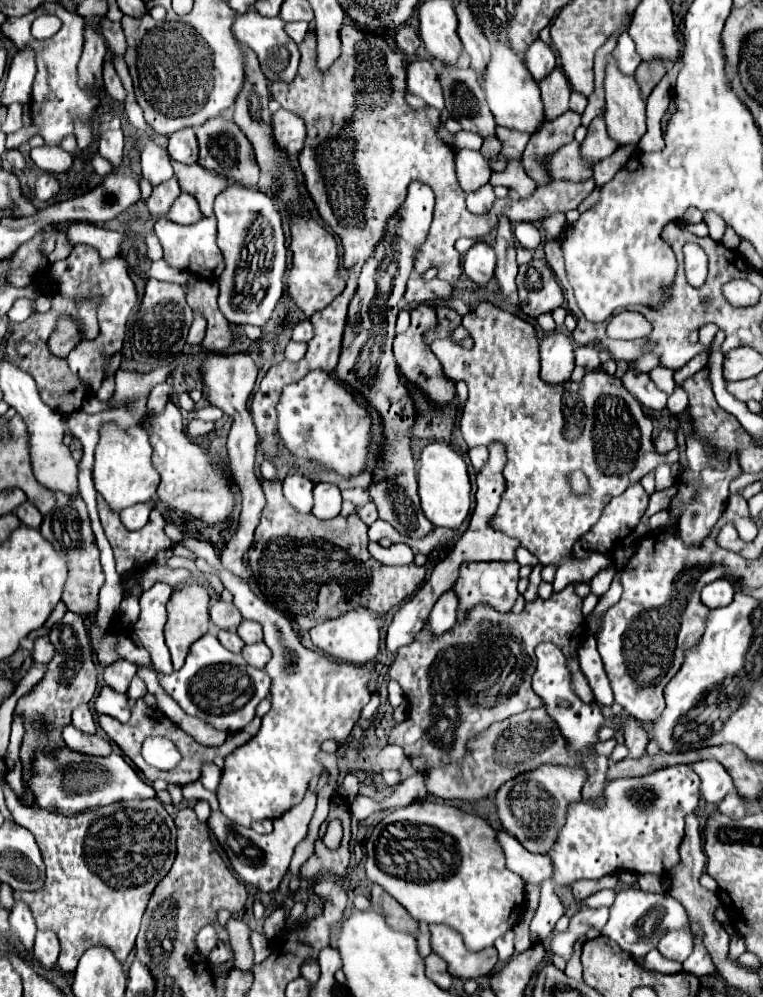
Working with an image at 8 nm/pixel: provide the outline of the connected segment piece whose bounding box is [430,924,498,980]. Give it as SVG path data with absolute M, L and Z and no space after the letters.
M430 924L430 932L432 932L432 950L434 954L448 962L448 970L452 976L462 980L476 980L488 976L494 970L498 962L494 948L470 952L464 946L462 936L446 924Z

